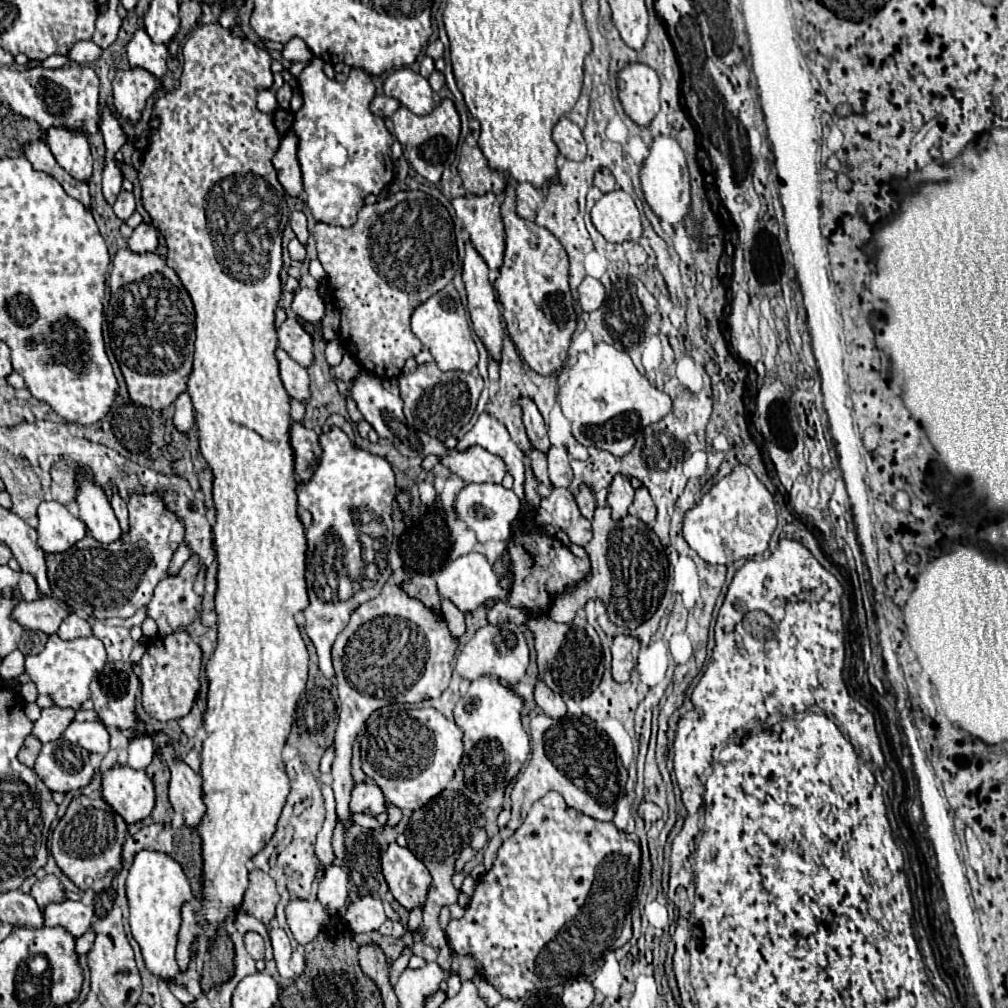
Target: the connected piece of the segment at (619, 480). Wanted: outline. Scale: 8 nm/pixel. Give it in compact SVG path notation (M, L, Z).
M617 474L609 486L607 504L611 508L613 520L621 520L629 514L629 506L633 504L633 488L629 484L629 478Z

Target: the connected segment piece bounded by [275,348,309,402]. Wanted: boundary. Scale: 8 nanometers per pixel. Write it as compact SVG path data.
M283 348L275 350L275 356L279 360L279 372L281 372L281 382L287 390L289 396L305 402L309 398L309 376L303 366L299 366L293 358Z

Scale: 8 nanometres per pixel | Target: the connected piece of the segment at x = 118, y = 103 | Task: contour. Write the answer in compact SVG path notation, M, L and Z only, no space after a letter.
M143 68L117 70L113 78L113 104L121 118L139 122L145 102L161 90L161 82Z

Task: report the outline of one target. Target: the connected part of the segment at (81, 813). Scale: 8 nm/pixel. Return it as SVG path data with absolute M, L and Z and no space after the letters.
M75 796L59 820L57 828L53 830L51 854L61 868L61 872L79 888L79 890L93 890L101 892L111 886L113 878L121 872L123 864L123 842L127 838L127 824L125 820L109 808L101 798L87 798Z

